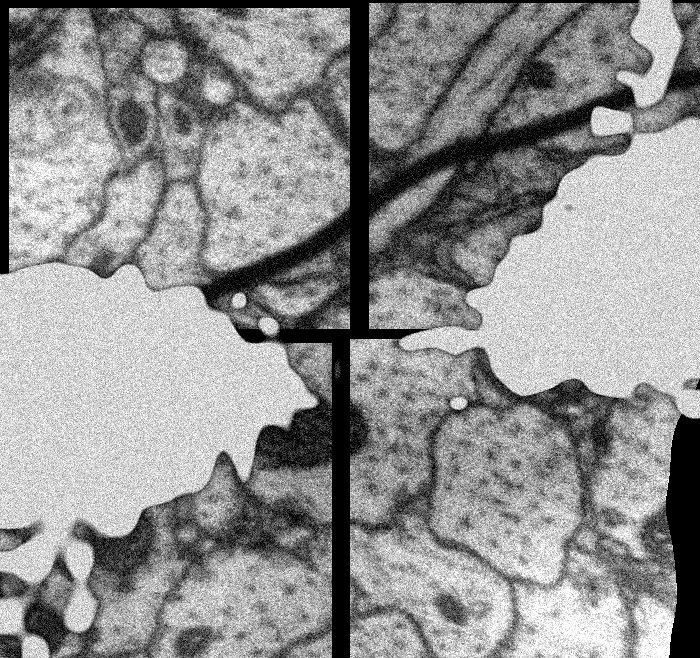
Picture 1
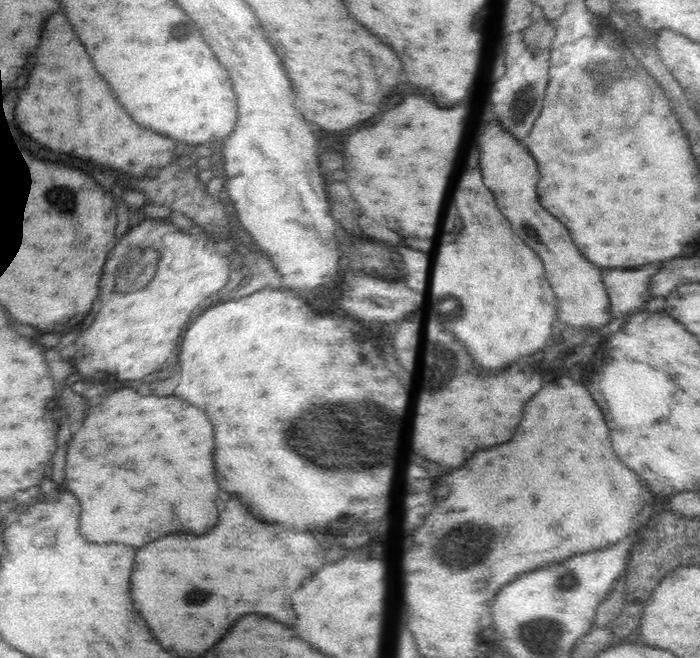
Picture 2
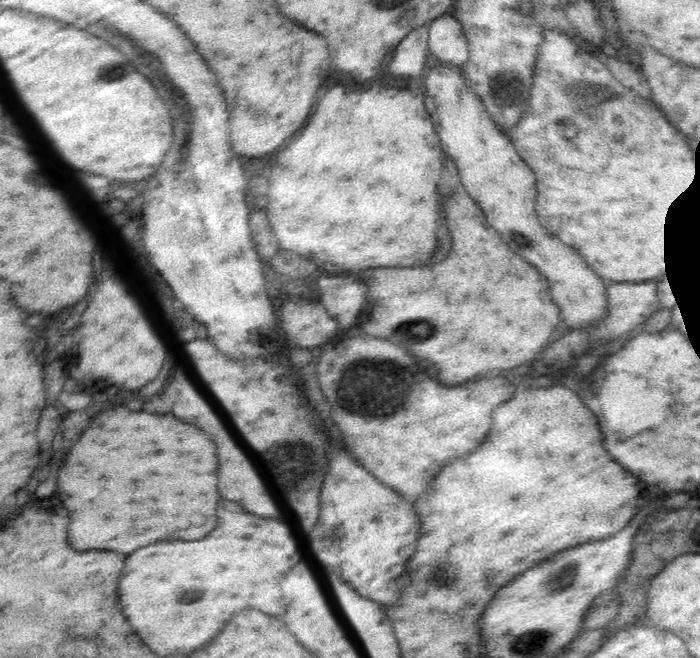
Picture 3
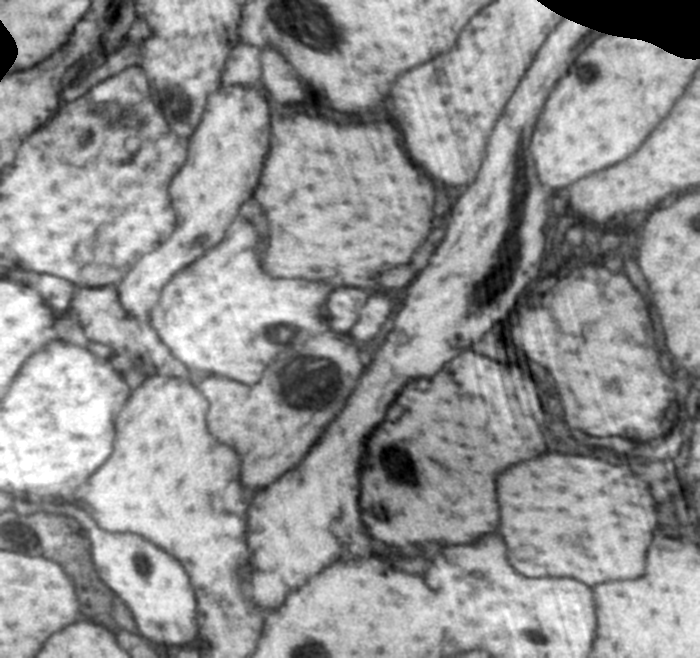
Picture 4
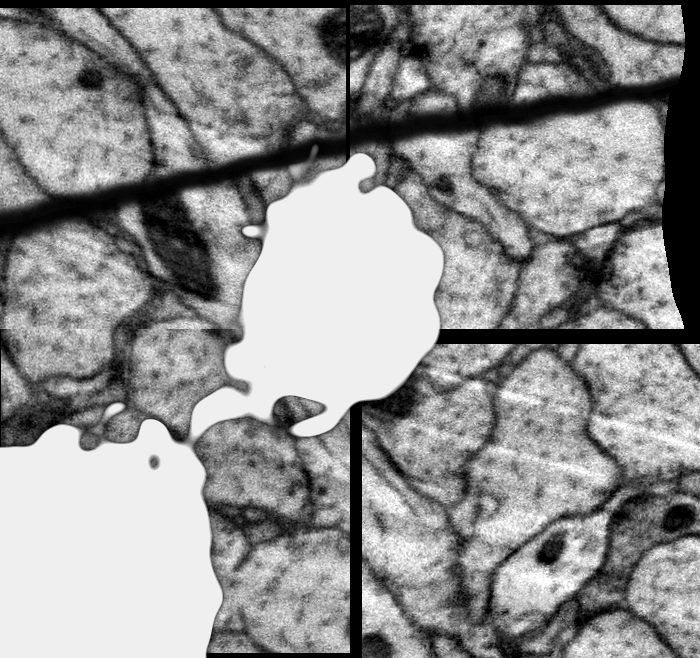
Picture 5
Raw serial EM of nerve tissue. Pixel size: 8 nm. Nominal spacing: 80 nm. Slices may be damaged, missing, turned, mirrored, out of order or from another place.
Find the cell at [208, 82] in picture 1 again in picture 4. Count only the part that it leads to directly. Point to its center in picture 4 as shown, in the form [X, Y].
[283, 89]

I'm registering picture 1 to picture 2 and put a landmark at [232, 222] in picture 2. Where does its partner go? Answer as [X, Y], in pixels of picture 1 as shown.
[456, 202]

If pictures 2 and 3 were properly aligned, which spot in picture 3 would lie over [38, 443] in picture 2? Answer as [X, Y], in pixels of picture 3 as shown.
[24, 459]

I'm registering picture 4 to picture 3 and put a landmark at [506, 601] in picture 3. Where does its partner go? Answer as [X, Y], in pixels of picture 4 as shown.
[180, 590]

